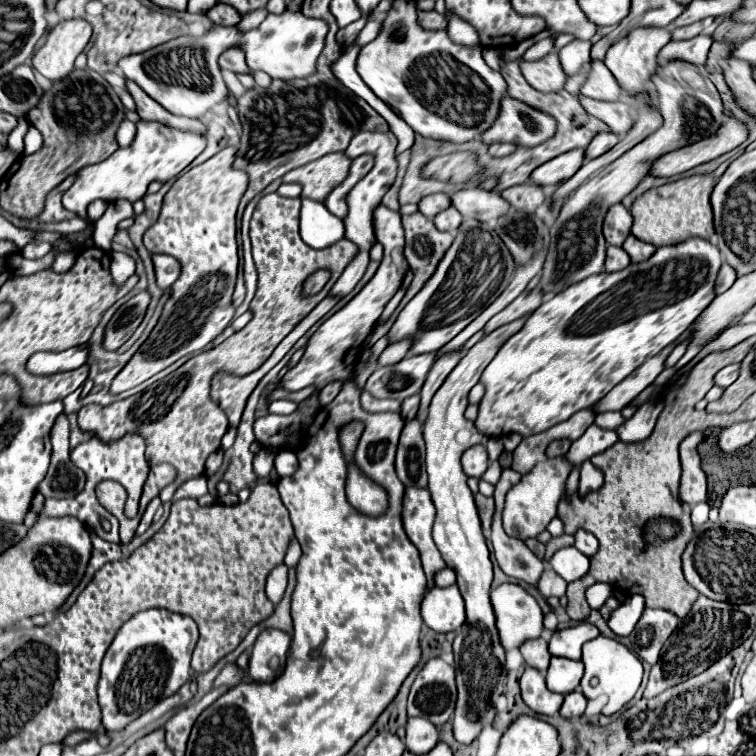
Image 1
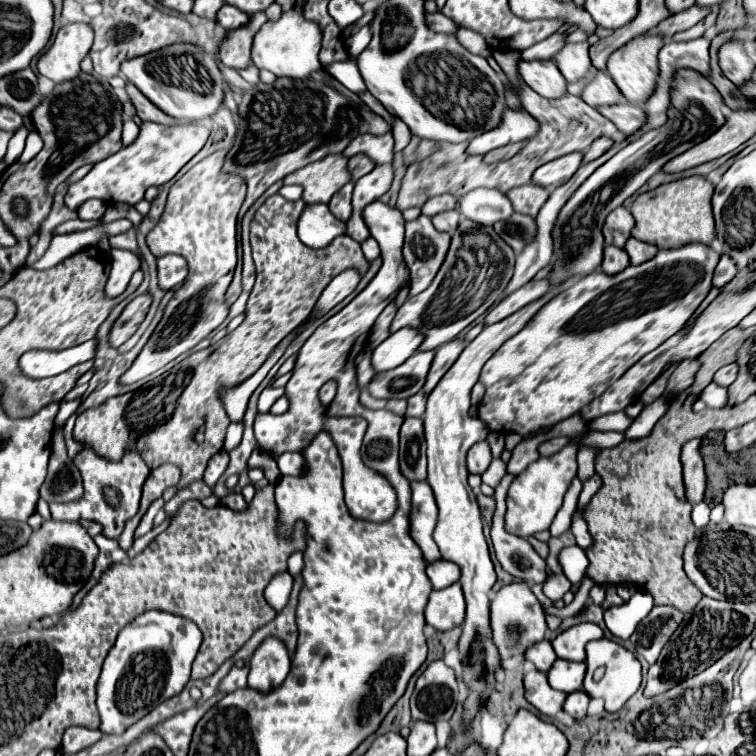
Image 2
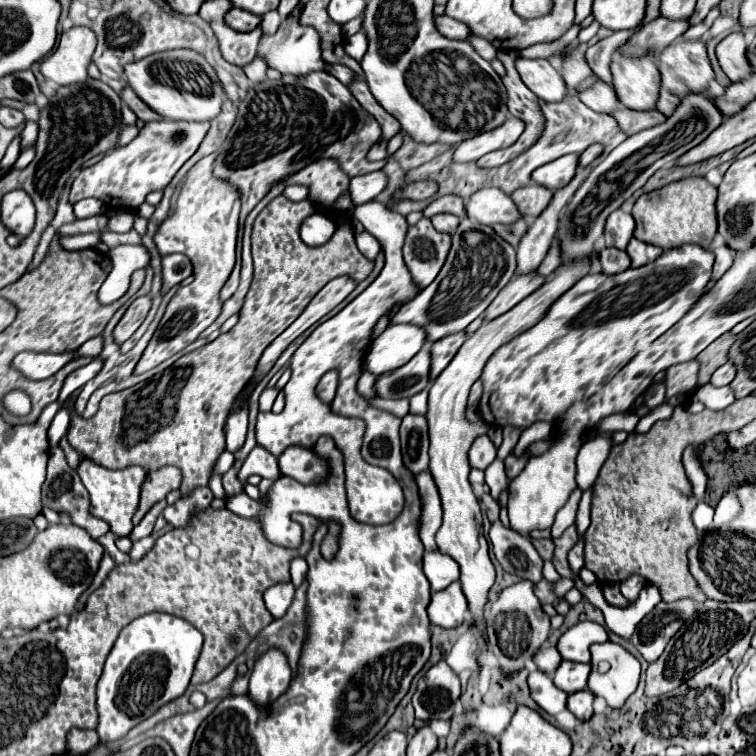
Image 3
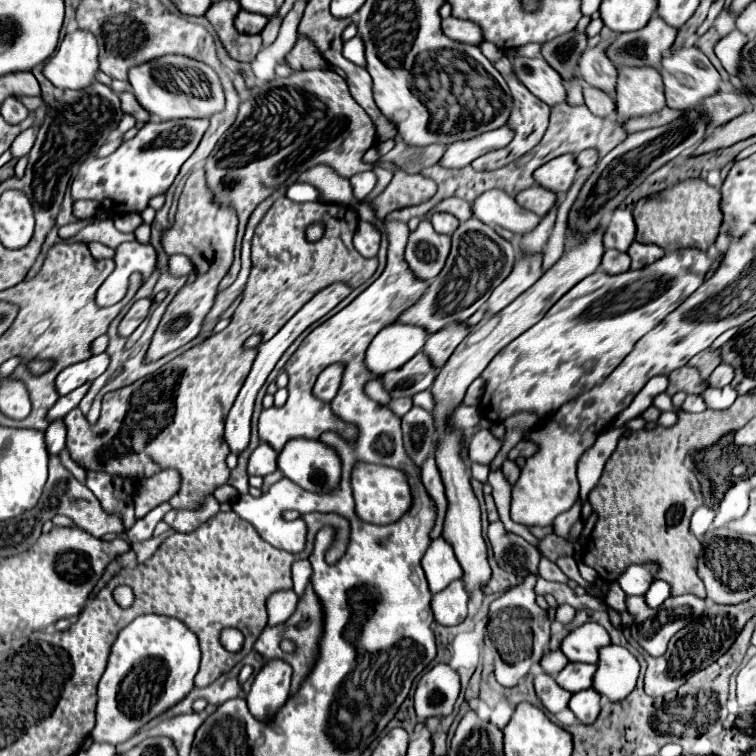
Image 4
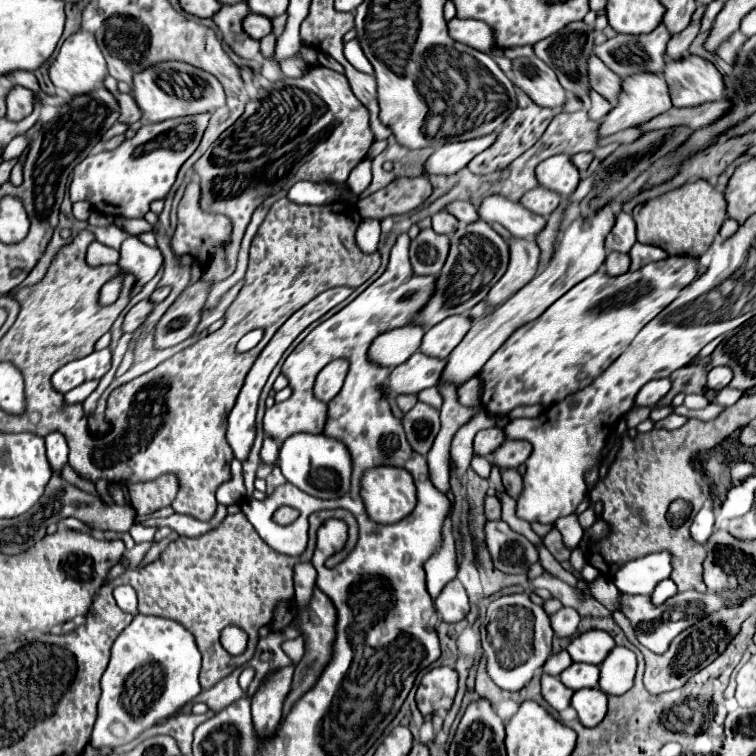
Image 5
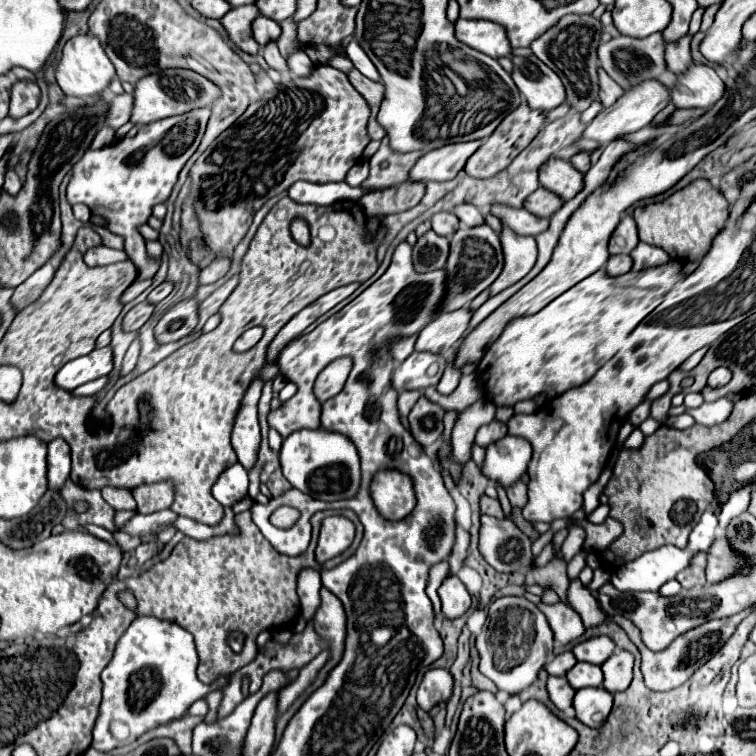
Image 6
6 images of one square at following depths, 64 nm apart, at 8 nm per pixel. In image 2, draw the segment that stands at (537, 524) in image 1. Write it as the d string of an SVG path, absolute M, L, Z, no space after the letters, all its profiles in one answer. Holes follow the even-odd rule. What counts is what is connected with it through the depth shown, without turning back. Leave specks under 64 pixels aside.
M572 442L554 456L540 458L538 462L530 464L522 474L518 474L516 480L510 484L506 496L506 530L520 538L528 538L536 532L548 530L556 512L562 506L562 498L568 490L568 484L572 482L572 476L576 476L576 470L576 444Z

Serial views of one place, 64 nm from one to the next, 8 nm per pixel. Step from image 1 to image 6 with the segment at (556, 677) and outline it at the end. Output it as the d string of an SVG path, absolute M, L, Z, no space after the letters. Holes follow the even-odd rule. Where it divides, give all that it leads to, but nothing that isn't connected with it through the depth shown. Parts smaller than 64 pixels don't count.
M576 662L576 666L568 670L566 680L568 680L568 684L570 684L574 690L588 688L588 686L600 688L600 686L602 686L602 670L600 670L600 666L596 666L596 664Z

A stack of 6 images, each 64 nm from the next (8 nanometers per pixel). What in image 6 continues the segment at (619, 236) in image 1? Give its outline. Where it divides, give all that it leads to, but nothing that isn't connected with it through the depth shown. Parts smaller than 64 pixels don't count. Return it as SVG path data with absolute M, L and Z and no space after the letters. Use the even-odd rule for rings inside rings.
M624 216L618 224L618 228L612 232L610 242L608 242L608 250L610 254L630 254L632 248L636 248L638 244L638 230L636 230L636 222L632 216Z

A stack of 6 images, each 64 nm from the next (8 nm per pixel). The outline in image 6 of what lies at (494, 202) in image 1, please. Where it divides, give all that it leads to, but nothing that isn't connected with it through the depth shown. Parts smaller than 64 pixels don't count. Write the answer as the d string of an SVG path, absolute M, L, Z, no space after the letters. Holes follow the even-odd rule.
M490 204L488 212L520 236L538 236L540 232L548 228L546 218L538 218L524 208L510 208L506 204Z

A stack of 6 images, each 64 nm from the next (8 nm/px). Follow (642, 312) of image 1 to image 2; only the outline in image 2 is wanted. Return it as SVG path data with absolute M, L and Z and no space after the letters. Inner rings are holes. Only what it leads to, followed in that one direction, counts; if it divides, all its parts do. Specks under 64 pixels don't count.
M690 242L680 248L658 250L652 260L638 266L628 266L614 276L594 272L592 276L576 280L570 288L546 302L540 312L534 314L528 326L524 326L520 334L512 336L484 364L480 382L484 384L486 394L480 402L478 418L492 432L516 432L520 436L528 436L580 412L606 388L610 388L610 384L618 380L628 368L632 368L632 364L636 364L644 354L652 352L684 328L684 324L708 296L718 260L720 254L710 246L702 242Z

